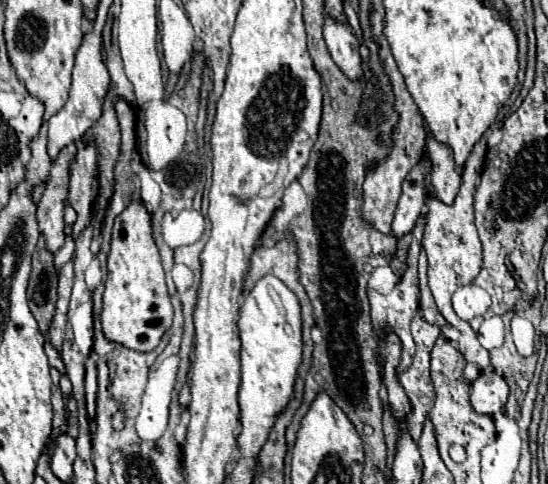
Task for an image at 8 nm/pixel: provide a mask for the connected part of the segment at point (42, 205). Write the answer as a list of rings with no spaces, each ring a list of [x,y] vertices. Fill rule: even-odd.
[[[70,145],[60,153],[56,163],[50,169],[50,181],[42,193],[42,199],[36,209],[38,219],[38,231],[46,241],[46,249],[50,253],[58,253],[64,245],[64,199],[66,199],[66,187],[68,187],[68,171],[70,163],[74,159],[78,145]]]

